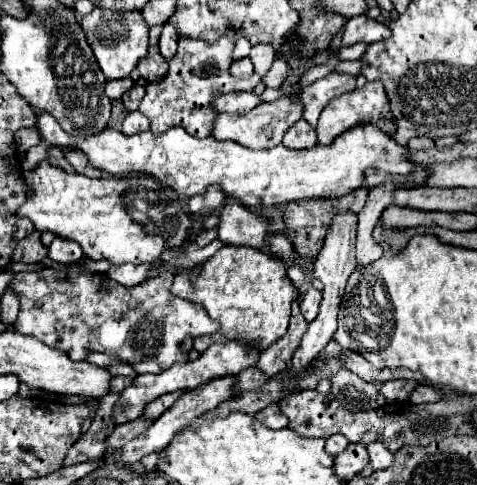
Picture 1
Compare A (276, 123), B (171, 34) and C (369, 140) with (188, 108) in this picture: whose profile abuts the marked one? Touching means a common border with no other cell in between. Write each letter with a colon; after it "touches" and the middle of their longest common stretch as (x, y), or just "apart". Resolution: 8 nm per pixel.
A: touches (212, 123)
B: touches (176, 50)
C: touches (180, 127)

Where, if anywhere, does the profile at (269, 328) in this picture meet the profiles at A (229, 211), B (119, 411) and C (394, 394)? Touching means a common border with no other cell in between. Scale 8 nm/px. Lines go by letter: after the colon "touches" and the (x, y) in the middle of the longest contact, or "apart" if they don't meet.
A: touches (244, 245)
B: touches (229, 342)
C: apart

